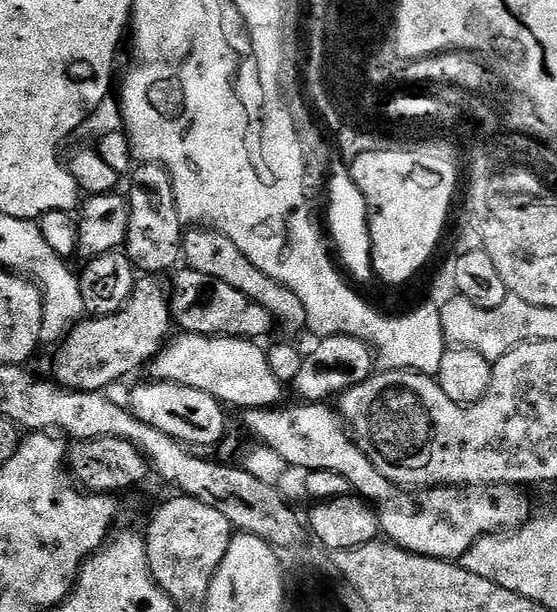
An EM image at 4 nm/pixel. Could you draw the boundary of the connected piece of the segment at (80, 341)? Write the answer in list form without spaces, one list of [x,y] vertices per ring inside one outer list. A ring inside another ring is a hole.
[[[154,276],[135,281],[134,291],[120,312],[112,316],[87,317],[61,339],[54,354],[53,381],[65,390],[105,391],[113,382],[129,379],[133,370],[145,367],[162,351],[172,334],[170,300]]]

